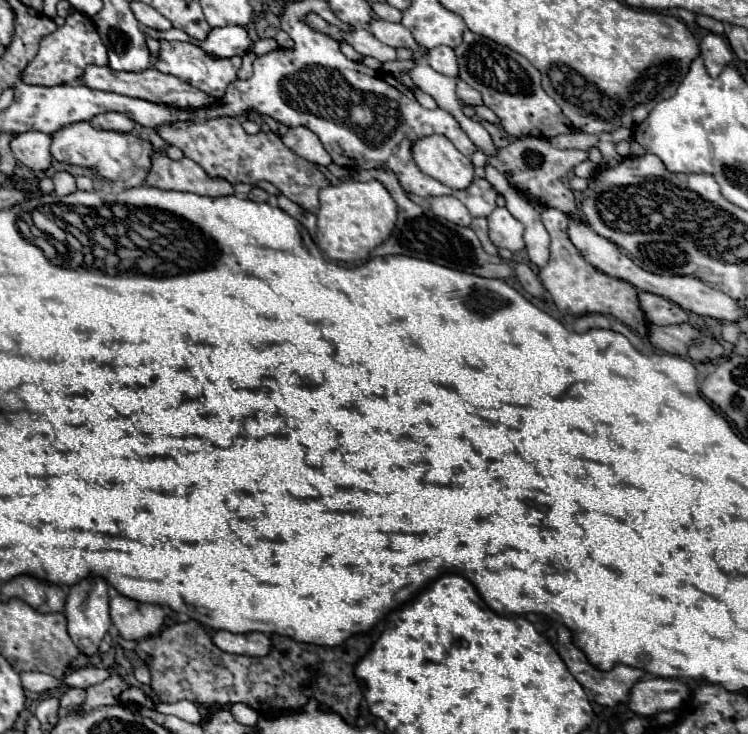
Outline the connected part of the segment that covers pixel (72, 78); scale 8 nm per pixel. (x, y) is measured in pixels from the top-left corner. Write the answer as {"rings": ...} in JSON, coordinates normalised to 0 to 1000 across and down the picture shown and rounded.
{"rings":[[[94,16],[88,25],[88,33],[56,54],[48,79],[29,98],[29,112],[45,114],[45,117],[78,117],[78,114],[104,112],[115,90],[120,87],[126,90],[144,87],[142,63],[136,60],[123,25],[118,25],[110,16]]]}

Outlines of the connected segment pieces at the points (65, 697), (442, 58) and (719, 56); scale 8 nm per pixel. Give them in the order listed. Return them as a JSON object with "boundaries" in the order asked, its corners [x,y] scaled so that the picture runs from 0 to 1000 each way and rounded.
{"boundaries":[[[[96,937],[96,940],[91,940],[88,946],[83,946],[83,951],[80,951],[80,973],[86,973],[91,965],[96,965],[96,962],[107,962],[110,956],[112,956],[112,951],[115,951],[115,943],[112,940],[107,940],[107,937]]],[[[586,63],[572,68],[572,87],[596,104],[612,104],[612,87],[610,87],[610,74],[599,63]]],[[[947,46],[939,60],[936,60],[936,74],[941,79],[944,95],[952,106],[957,106],[979,82],[979,68],[968,49],[960,46]]]]}

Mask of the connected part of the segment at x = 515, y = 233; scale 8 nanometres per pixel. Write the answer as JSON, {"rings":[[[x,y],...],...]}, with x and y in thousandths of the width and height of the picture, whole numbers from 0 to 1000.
{"rings":[[[666,283],[652,294],[652,319],[666,338],[676,338],[682,343],[701,338],[701,308],[676,283]]]}

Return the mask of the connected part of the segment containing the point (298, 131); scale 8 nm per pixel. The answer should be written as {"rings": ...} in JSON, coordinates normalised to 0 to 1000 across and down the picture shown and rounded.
{"rings":[[[388,174],[380,185],[377,185],[377,193],[398,213],[414,218],[414,221],[422,221],[428,226],[439,226],[444,223],[441,218],[441,210],[433,204],[430,193],[425,191],[425,185],[420,180],[414,180],[412,174]]]}

